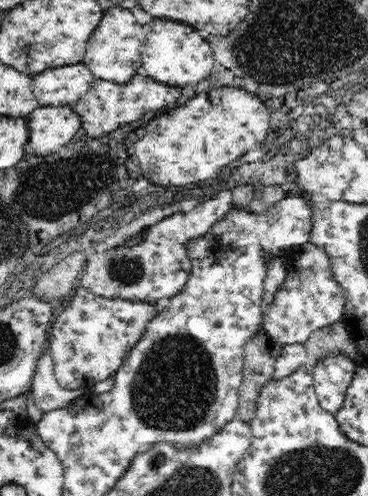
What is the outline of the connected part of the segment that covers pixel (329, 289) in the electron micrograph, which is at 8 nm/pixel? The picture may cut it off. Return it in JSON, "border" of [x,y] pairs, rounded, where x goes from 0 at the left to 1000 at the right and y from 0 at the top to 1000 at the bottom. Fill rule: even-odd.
{"border":[[[837,492],[785,504],[769,518],[785,540],[785,560],[715,645],[726,673],[764,700],[826,694],[856,663],[935,643],[927,587],[902,563],[894,524],[883,522],[883,514],[859,496]]]}

